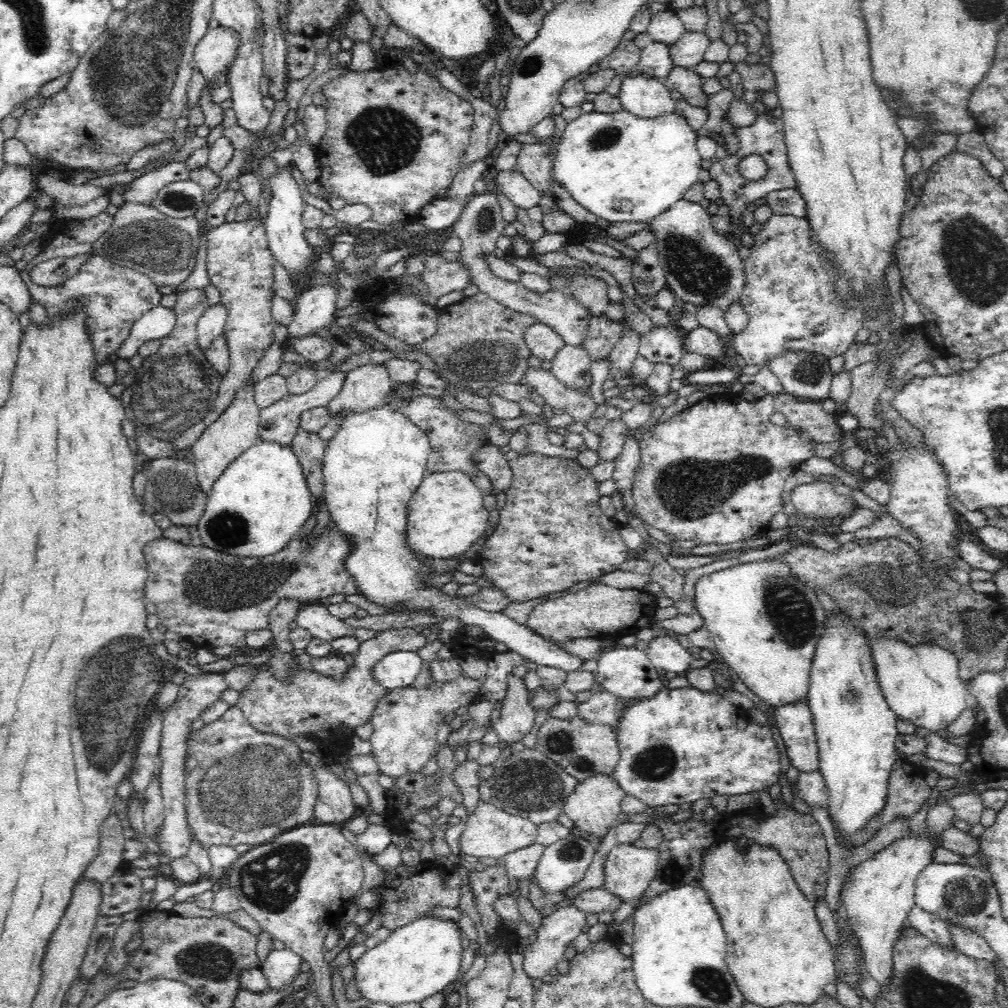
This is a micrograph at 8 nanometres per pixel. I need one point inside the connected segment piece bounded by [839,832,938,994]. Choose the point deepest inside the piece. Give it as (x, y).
(880, 894)

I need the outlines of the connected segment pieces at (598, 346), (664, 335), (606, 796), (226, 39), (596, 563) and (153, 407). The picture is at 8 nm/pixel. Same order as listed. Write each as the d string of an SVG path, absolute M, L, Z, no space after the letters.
M602 314L589 320L585 339L580 345L589 355L589 362L593 363L600 358L608 359L623 336L624 325L620 321L610 321Z
M670 321L669 327L655 326L642 336L639 344L639 354L652 364L679 364L682 358L683 342L679 339L678 325Z
M596 773L574 787L566 797L563 812L573 820L576 832L588 836L597 845L617 821L621 812L621 800L625 795L625 790L613 776Z
M210 28L196 46L194 63L204 79L215 82L218 76L228 72L234 55L237 53L242 40L239 30Z
M527 453L520 455L515 459L508 461L510 468L513 472L512 482L510 488L508 488L506 496L506 505L500 510L500 522L498 523L495 531L487 536L486 543L482 546L482 549L475 556L474 562L482 565L484 569L483 578L498 589L510 602L526 602L526 600L532 600L540 596L546 596L552 594L552 592L562 592L574 586L577 582L582 580L588 580L592 577L600 577L601 575L613 572L623 567L628 560L628 547L621 538L621 528L617 522L613 519L607 518L604 512L600 510L598 500L602 497L598 491L598 484L594 477L588 471L590 468L583 467L577 461L577 459L565 459L561 457L551 457L540 455L540 453Z
M188 289L176 296L176 324L168 336L160 339L160 348L152 356L144 359L141 367L135 374L135 381L126 387L121 396L121 403L125 408L125 419L134 422L136 428L148 433L150 436L163 441L170 441L185 431L190 425L202 420L209 409L217 392L217 381L213 376L211 364L206 362L205 353L197 347L197 324L200 317L210 308L204 289Z

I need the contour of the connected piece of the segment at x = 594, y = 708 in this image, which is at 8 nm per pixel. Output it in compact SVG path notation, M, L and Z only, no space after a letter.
M608 691L592 692L588 700L577 704L577 716L612 727L620 719L616 708L618 703L619 698Z

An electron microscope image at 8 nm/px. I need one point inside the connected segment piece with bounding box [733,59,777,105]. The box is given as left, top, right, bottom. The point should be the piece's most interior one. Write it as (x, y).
(757, 77)

